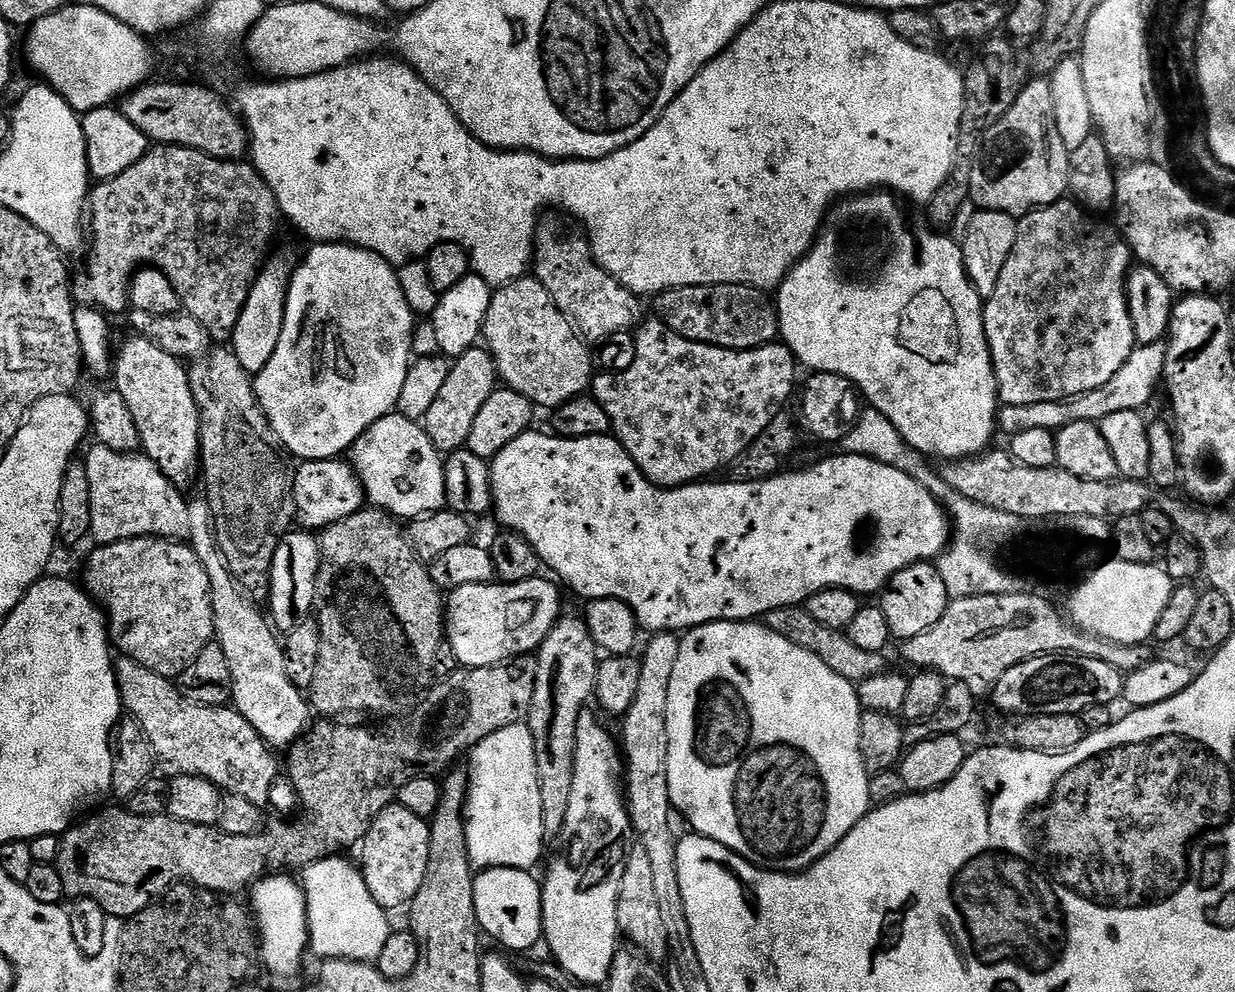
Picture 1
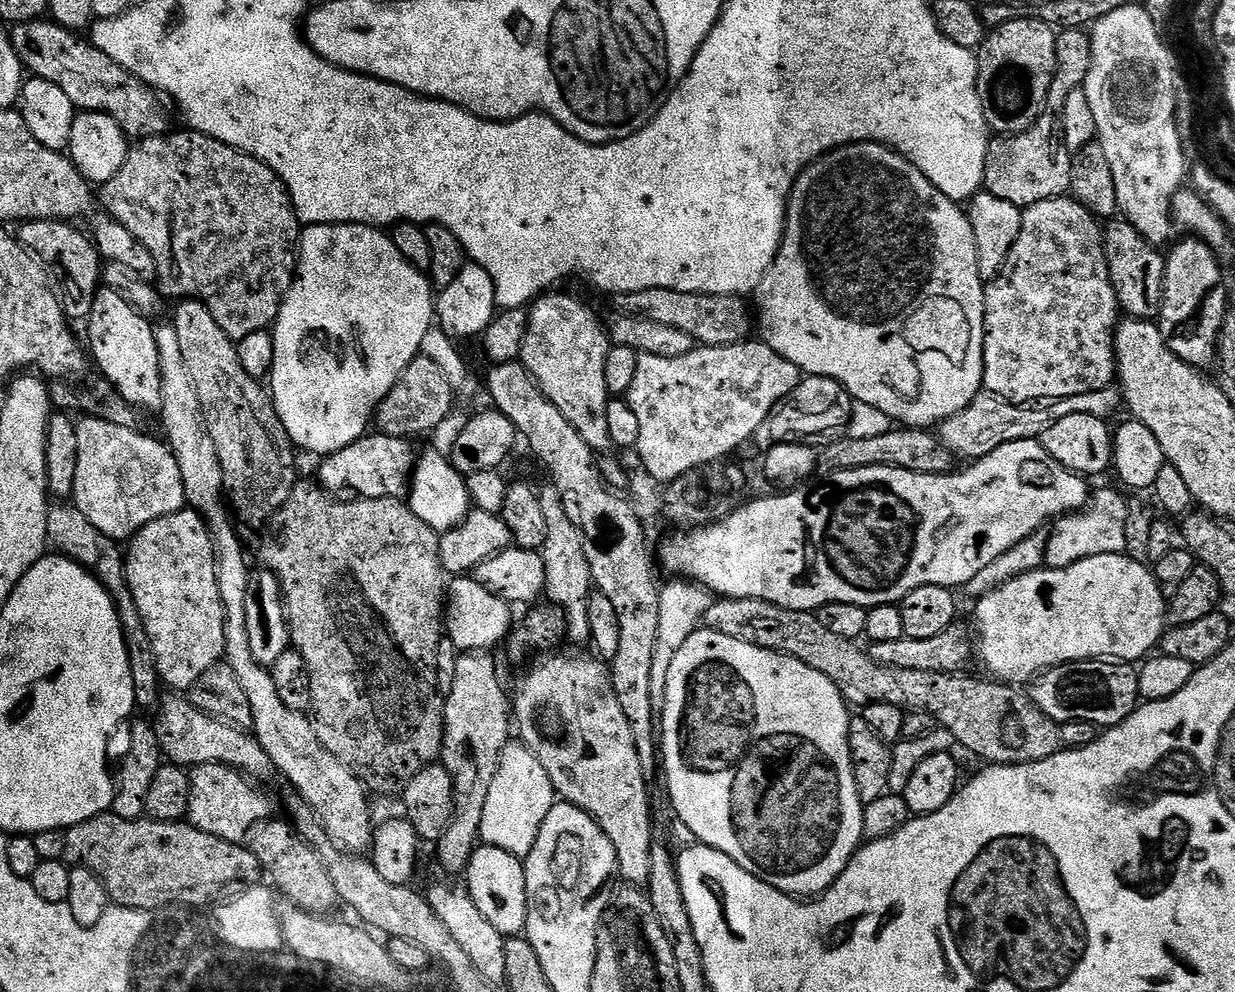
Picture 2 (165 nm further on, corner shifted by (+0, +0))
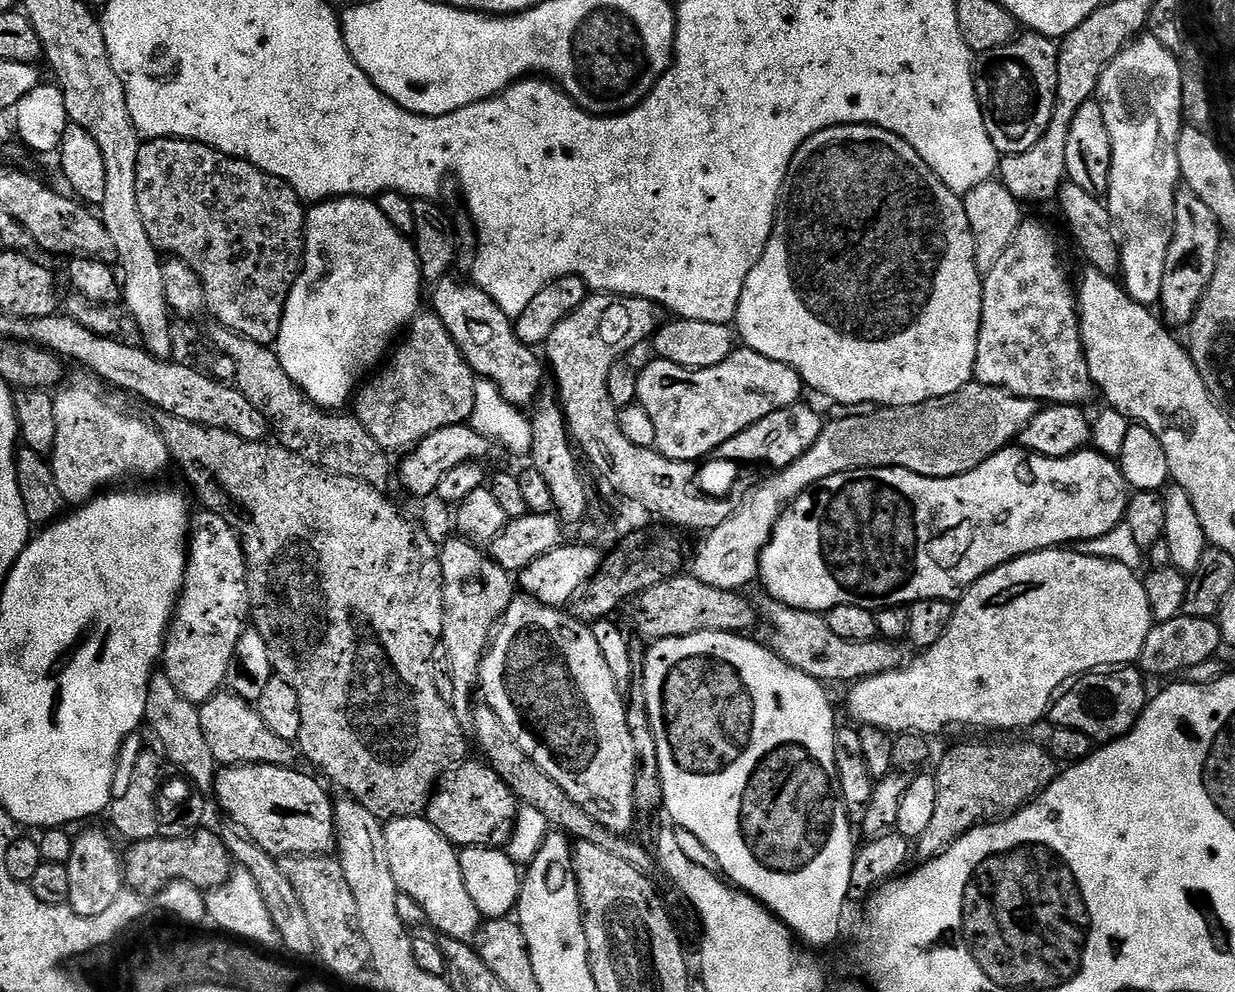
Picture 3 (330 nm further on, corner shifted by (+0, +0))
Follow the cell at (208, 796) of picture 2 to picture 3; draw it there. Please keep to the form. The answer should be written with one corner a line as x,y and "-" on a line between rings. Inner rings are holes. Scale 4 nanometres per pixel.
233,764
217,771
214,797
228,815
225,817
262,846
262,850
280,858
326,856
336,847
336,810
333,797
328,797
323,788
325,785
313,776
299,772
296,766

